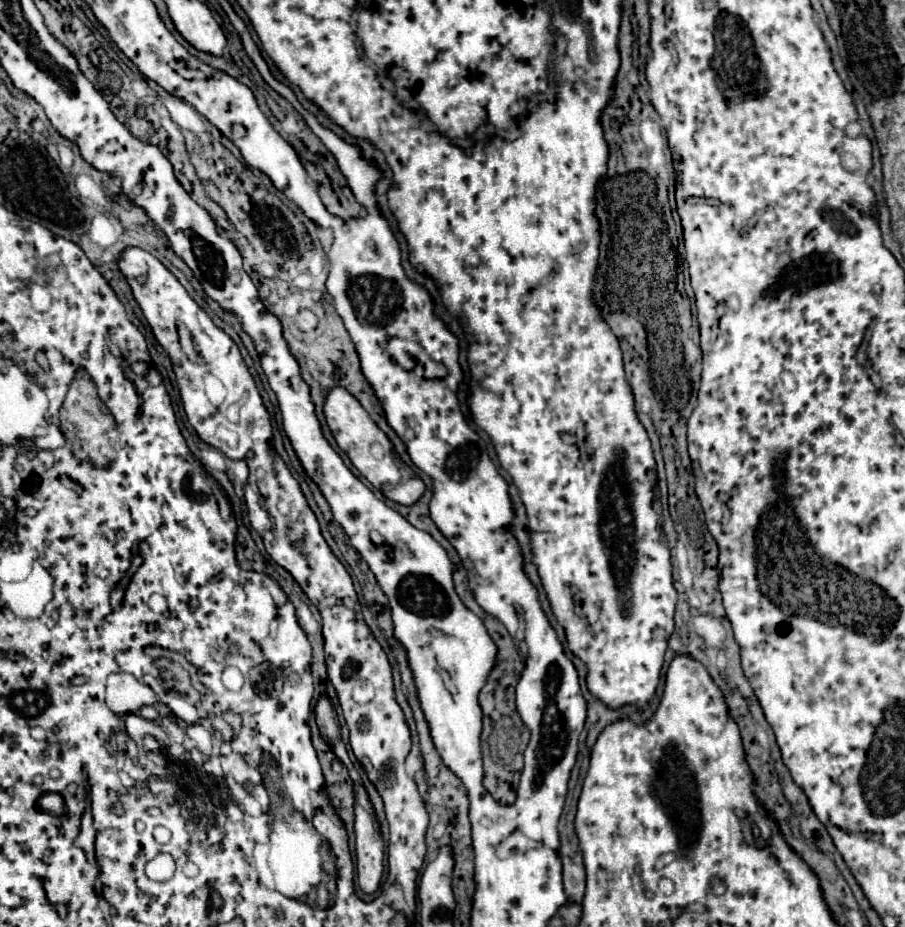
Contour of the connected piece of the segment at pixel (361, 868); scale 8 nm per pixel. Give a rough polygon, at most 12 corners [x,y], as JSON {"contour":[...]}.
{"contour":[[362,785],[354,786],[357,884],[383,876],[383,840]]}

